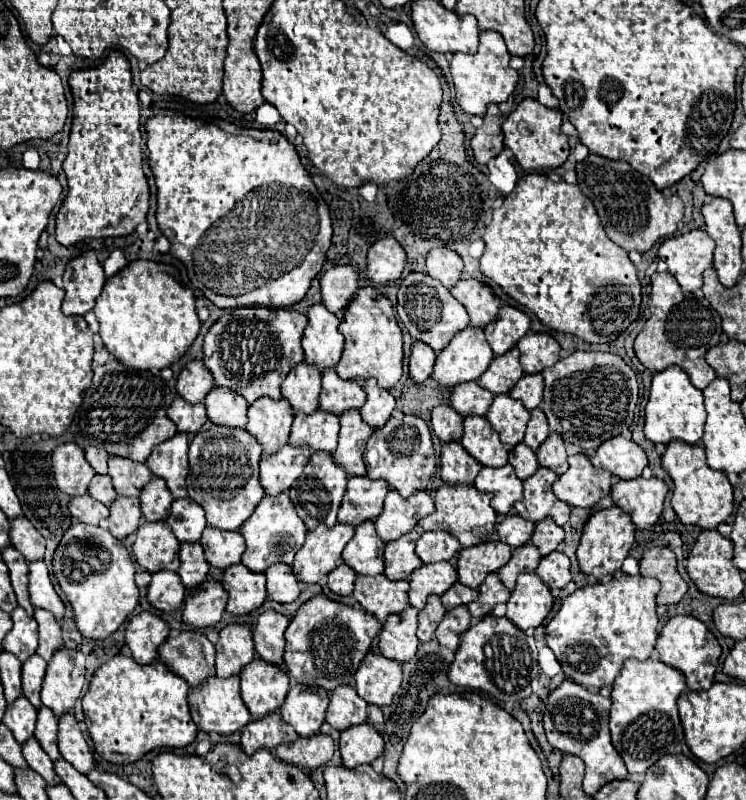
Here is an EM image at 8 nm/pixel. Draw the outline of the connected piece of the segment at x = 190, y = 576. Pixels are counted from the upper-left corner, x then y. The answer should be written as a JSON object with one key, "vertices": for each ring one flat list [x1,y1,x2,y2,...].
{"vertices":[[181,544,179,558,181,558,181,568,177,574,181,576,183,584,189,590,201,586,209,572,209,564,205,562,201,544]]}

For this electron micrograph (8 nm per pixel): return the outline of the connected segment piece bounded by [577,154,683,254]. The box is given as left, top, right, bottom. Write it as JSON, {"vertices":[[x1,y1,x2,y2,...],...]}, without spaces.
{"vertices":[[589,154,577,164,577,182,581,192,593,202,609,238,627,252,649,252,655,242,671,238,683,218,683,200,675,194,667,198,663,192,655,190,653,182,643,174,637,174,627,162,613,162]]}

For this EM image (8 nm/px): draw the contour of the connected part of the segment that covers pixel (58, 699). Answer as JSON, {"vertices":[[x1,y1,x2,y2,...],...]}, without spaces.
{"vertices":[[59,648,47,664,41,702,57,716,71,712,85,682,85,656,79,650]]}

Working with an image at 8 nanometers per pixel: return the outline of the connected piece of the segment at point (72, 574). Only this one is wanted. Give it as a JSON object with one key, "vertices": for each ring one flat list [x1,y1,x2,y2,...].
{"vertices":[[81,522,71,524,55,550,53,574,73,608,77,630,85,638,105,640,137,606,139,588,135,584,135,568,131,556,121,540,113,538,109,530,99,526,81,526]]}

